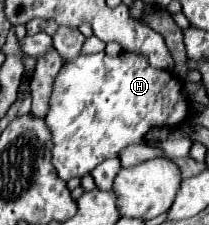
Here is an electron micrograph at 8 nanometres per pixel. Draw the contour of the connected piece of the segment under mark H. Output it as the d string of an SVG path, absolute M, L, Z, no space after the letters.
M121 51L119 55L95 53L83 55L67 61L53 79L53 93L49 99L49 111L45 115L47 129L51 131L51 163L55 173L69 181L73 177L89 175L101 161L119 157L121 151L129 145L149 143L149 133L153 129L177 129L189 121L191 109L183 91L183 83L169 71L155 69L147 63L147 57L141 53Z

